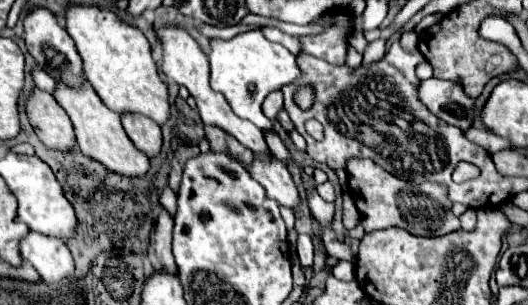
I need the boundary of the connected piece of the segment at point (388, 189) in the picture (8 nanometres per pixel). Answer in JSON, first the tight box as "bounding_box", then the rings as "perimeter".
{"bounding_box":[346,159,460,237],"perimeter":[[[350,159],[346,169],[350,177],[348,183],[352,189],[352,197],[362,215],[366,233],[376,231],[376,229],[402,227],[410,231],[412,235],[438,237],[438,235],[448,235],[460,229],[458,217],[452,215],[450,203],[446,201],[446,189],[442,189],[440,185],[408,183],[404,179],[394,177],[392,173],[376,165],[372,159]]]}

